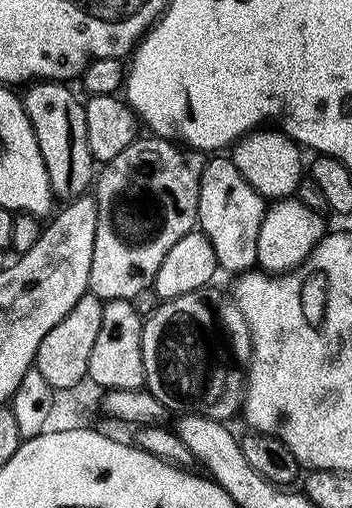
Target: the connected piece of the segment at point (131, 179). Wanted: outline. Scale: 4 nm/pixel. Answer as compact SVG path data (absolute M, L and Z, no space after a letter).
M137 136L115 159L105 163L96 174L96 201L98 223L96 244L92 248L92 272L89 293L109 300L116 298L137 299L137 294L149 291L154 284L164 256L168 256L172 244L180 240L189 230L195 229L200 204L200 176L208 158L201 150L192 150L177 141L149 136Z

